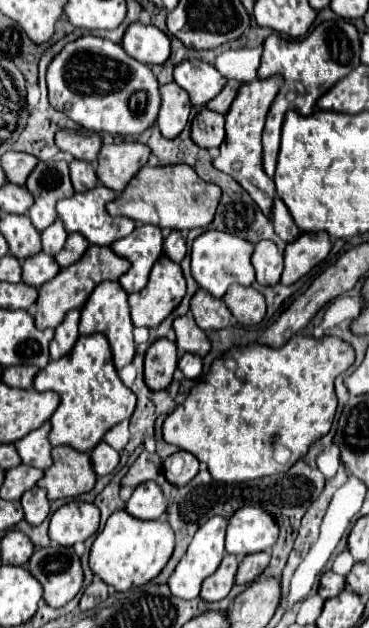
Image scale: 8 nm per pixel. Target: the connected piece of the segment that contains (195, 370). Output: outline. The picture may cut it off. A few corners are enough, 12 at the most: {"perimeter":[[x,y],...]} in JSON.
{"perimeter":[[182,354],[178,368],[188,380],[202,374],[202,358]]}

